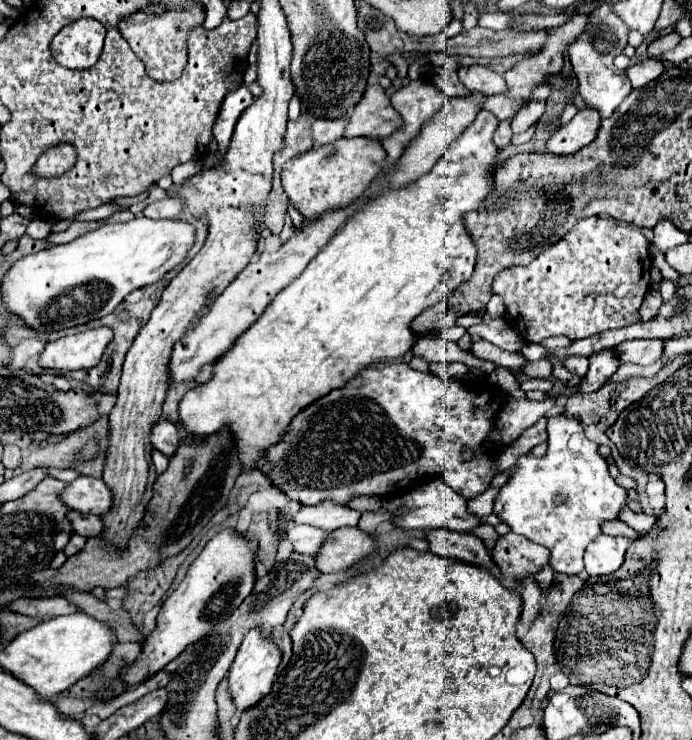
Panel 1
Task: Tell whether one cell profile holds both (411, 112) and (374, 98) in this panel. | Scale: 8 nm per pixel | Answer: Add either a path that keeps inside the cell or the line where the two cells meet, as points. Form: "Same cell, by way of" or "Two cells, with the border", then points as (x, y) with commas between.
Two cells, with the border (382, 141), (384, 138), (392, 136), (392, 134), (395, 134), (399, 129), (403, 128), (402, 115), (399, 115), (399, 112), (391, 105), (391, 98)

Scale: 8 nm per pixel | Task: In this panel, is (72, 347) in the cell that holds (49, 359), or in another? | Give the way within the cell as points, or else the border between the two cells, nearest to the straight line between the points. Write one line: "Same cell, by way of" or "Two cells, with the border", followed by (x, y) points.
Same cell, by way of (54, 352)

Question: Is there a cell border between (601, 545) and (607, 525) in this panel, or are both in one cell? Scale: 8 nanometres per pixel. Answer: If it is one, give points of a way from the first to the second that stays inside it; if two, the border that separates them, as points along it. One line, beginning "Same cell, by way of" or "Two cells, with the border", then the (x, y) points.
Two cells, with the border (601, 533), (605, 535), (624, 536), (625, 538), (630, 538), (632, 541)

